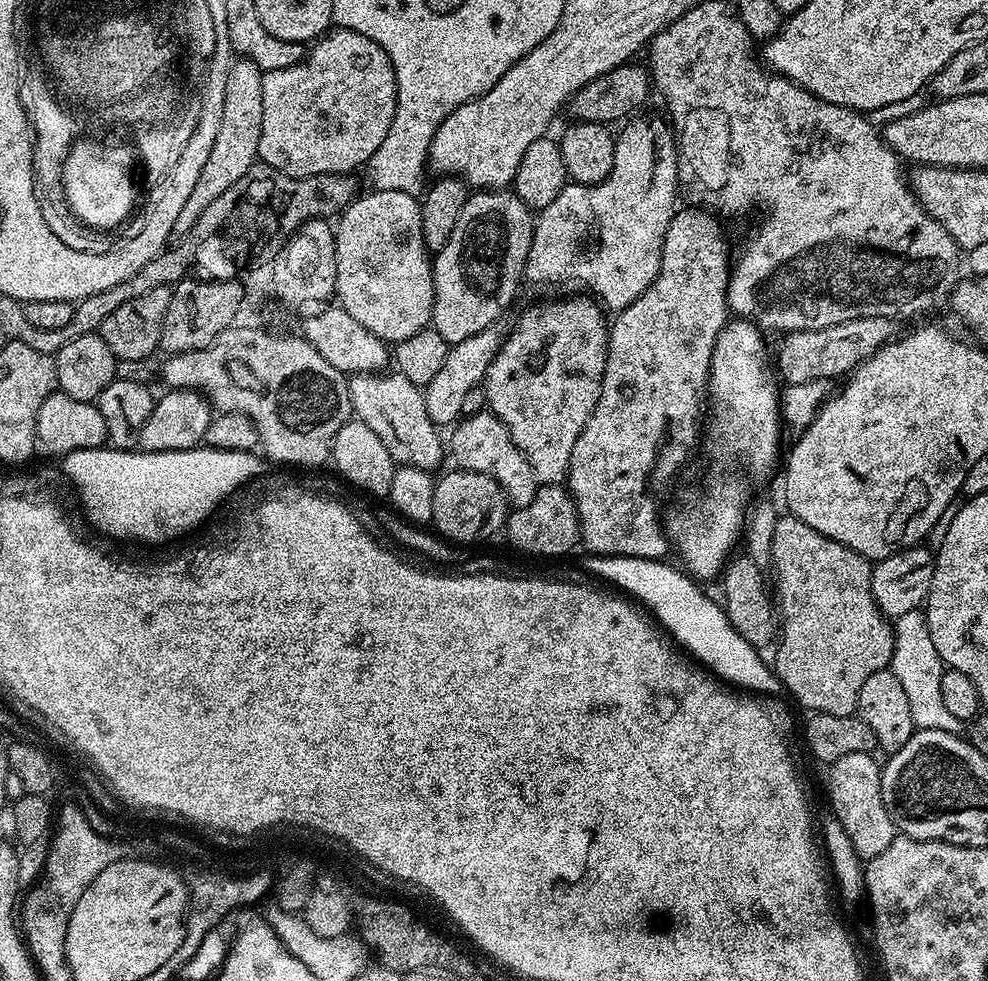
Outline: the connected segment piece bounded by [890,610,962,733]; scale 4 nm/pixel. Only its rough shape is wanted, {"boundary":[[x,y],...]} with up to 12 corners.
{"boundary":[[927,615],[894,620],[890,667],[917,729],[959,733]]}

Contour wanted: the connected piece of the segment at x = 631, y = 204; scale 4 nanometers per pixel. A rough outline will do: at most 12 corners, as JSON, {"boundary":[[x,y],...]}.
{"boundary":[[667,119],[539,209],[527,283],[605,309],[654,282],[678,211]]}

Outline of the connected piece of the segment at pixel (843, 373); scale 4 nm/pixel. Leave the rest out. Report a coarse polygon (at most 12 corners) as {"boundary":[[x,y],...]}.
{"boundary":[[892,318],[790,332],[774,348],[785,385],[847,377],[897,339]]}

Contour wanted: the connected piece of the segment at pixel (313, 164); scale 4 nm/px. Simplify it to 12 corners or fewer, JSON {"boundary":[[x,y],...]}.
{"boundary":[[333,27],[262,78],[259,163],[363,169],[398,86],[378,46]]}

